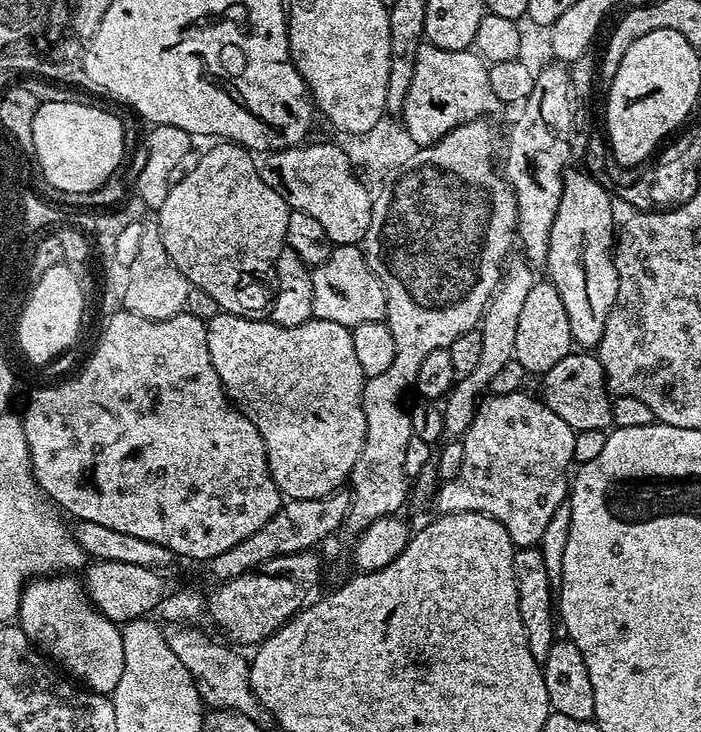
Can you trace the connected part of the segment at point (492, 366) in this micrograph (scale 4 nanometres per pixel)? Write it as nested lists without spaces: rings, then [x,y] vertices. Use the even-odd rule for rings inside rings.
[[[523,259],[507,265],[500,283],[497,285],[491,300],[488,301],[484,315],[481,316],[478,330],[482,334],[482,354],[478,358],[478,366],[470,370],[470,374],[459,377],[452,389],[442,401],[444,410],[444,430],[448,434],[463,434],[474,422],[474,414],[478,401],[491,389],[494,374],[506,366],[514,358],[514,337],[518,331],[518,317],[522,310],[522,302],[526,302],[530,294],[530,286],[534,286],[538,276],[531,264]]]

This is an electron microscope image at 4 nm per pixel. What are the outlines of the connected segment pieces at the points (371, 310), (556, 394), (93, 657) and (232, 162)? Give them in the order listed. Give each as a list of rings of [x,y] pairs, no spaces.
[[[335,245],[332,253],[326,258],[326,262],[312,268],[312,281],[314,282],[314,310],[312,315],[315,319],[338,322],[347,328],[352,328],[367,320],[383,321],[385,319],[383,291],[380,285],[376,283],[376,275],[368,270],[368,263],[364,261],[363,251],[357,245]]]
[[[574,350],[562,362],[550,366],[548,372],[543,373],[544,393],[542,399],[562,422],[566,422],[576,432],[582,430],[608,430],[613,427],[612,401],[607,383],[604,379],[602,362],[599,355],[588,350]]]
[[[48,574],[43,578],[33,578],[25,584],[20,594],[18,626],[49,661],[59,665],[69,677],[75,678],[88,691],[111,694],[118,686],[118,678],[122,678],[124,665],[120,628],[92,605],[83,583],[77,577],[75,580],[68,575],[72,574]]]
[[[216,142],[213,144],[216,144],[213,148],[203,149],[200,152],[198,166],[194,166],[194,170],[190,170],[190,174],[186,174],[186,178],[175,181],[170,194],[166,194],[166,202],[162,202],[162,206],[158,210],[162,246],[166,246],[166,254],[170,254],[174,266],[178,266],[178,270],[182,270],[182,274],[188,280],[189,285],[206,290],[207,294],[210,294],[210,297],[217,302],[219,311],[229,312],[235,316],[260,318],[272,306],[272,298],[276,290],[276,259],[278,254],[286,247],[284,239],[286,238],[286,222],[288,221],[290,209],[283,195],[260,176],[257,161],[252,161],[254,156],[249,149],[242,148],[240,145],[231,142]]]

